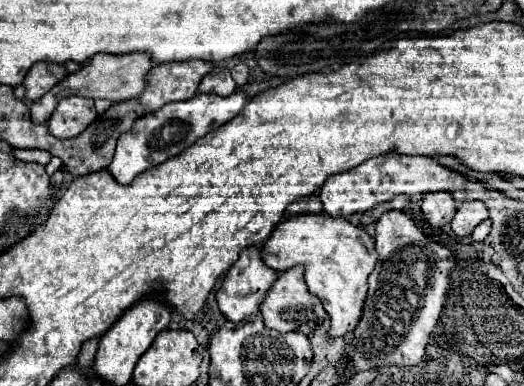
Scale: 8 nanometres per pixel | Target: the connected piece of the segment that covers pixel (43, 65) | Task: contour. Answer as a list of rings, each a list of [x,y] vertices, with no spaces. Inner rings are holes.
[[[36,62],[24,78],[26,98],[30,102],[42,98],[52,86],[56,86],[66,76],[66,68],[54,62]]]

